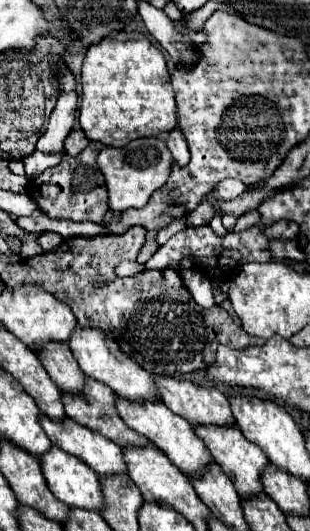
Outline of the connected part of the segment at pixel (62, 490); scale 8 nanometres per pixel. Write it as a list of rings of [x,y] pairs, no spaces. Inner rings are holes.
[[[55,445],[39,461],[51,493],[65,505],[95,511],[103,503],[97,473],[87,463]]]

